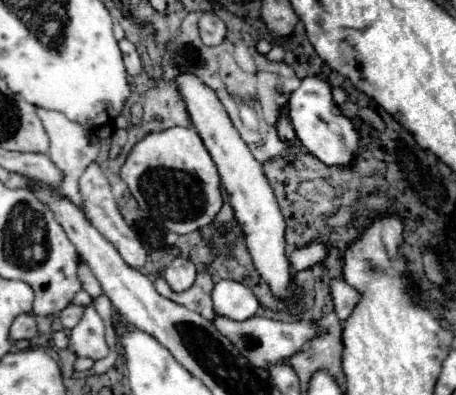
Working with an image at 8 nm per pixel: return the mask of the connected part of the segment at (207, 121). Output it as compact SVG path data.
M180 72L174 78L174 82L176 82L180 98L186 104L192 126L198 130L206 150L210 152L214 164L218 166L222 186L228 192L230 206L234 210L234 220L244 234L246 248L252 256L256 272L270 286L272 296L276 296L278 300L286 304L292 304L300 296L300 286L294 280L294 272L286 256L286 238L284 238L286 222L278 206L278 200L268 184L268 178L262 172L260 162L256 162L256 158L250 154L246 142L240 138L238 130L234 128L226 108L222 106L222 102L218 100L216 92L210 86L206 86L198 76L190 72Z

